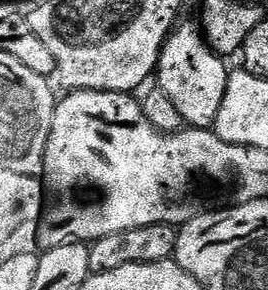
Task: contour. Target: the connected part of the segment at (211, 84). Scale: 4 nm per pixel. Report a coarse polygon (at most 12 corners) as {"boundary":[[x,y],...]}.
{"boundary":[[198,24],[163,44],[158,89],[190,128],[211,129],[228,62]]}

